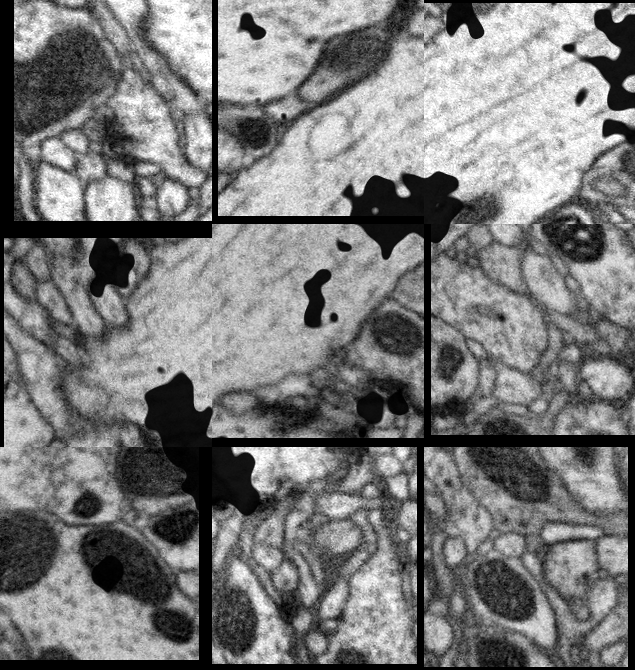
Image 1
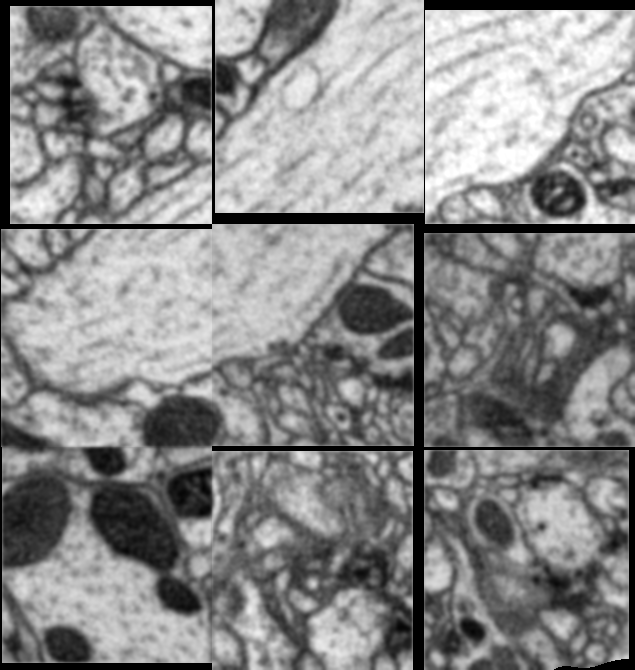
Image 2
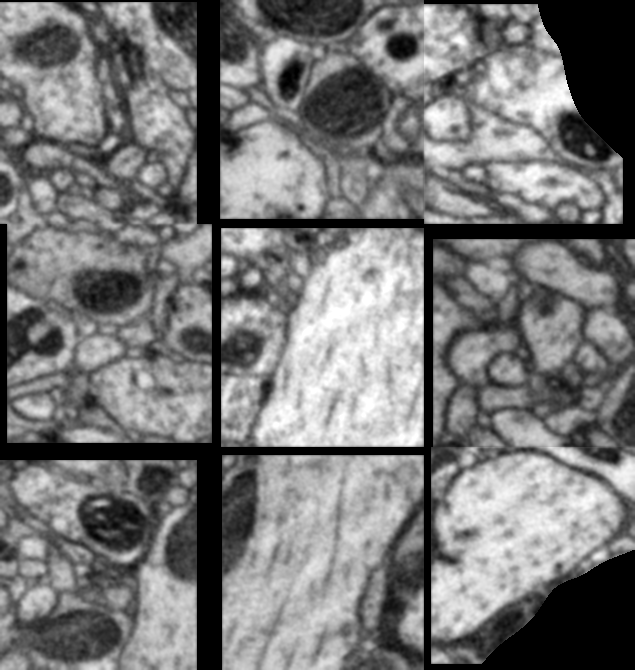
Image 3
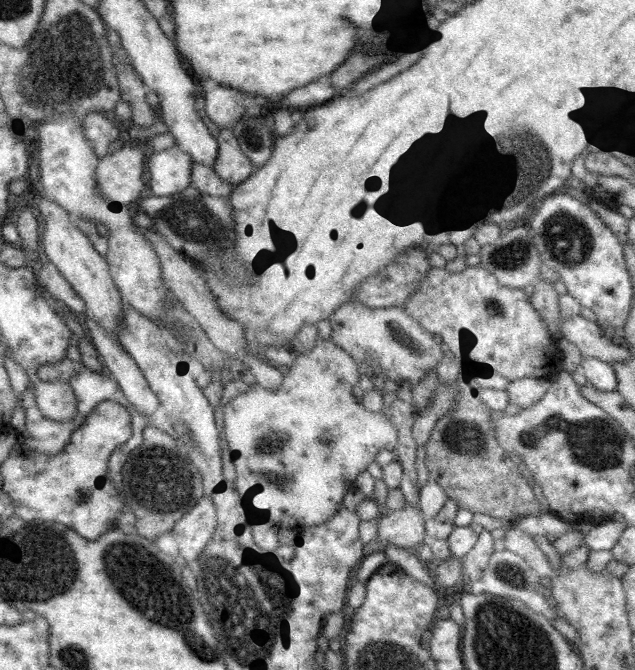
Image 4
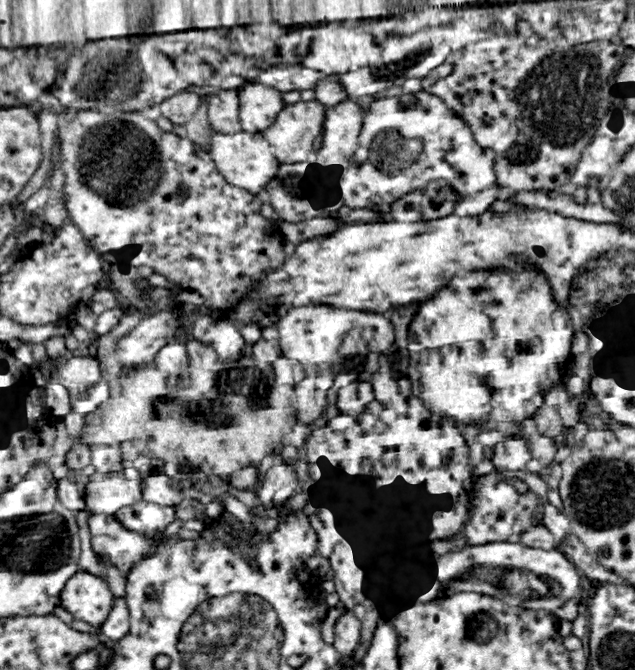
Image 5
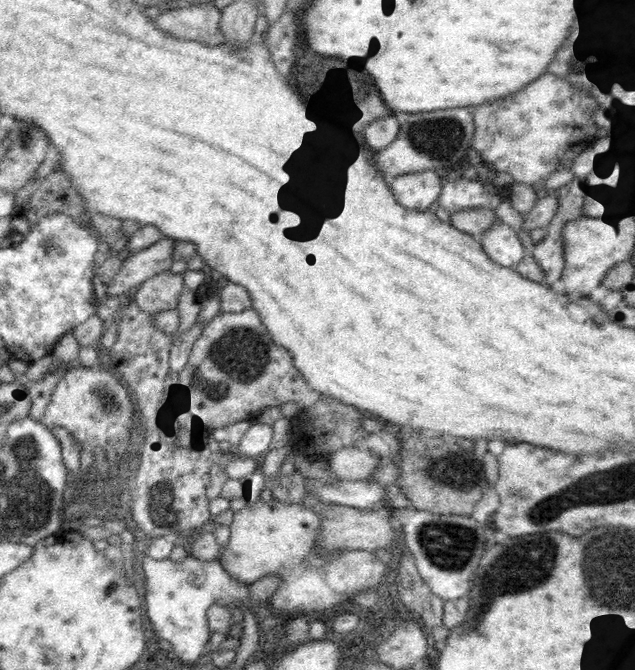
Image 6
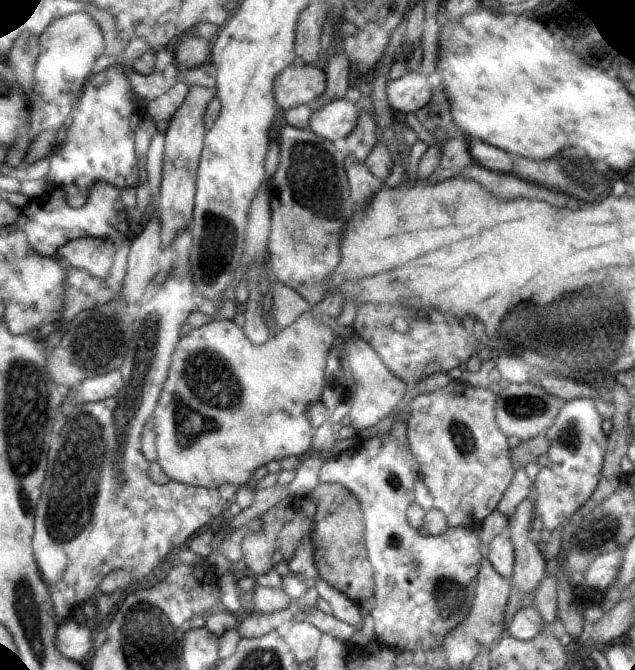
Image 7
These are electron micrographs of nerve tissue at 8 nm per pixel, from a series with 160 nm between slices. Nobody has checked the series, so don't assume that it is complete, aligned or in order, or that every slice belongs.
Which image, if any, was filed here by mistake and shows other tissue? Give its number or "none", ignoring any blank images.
5

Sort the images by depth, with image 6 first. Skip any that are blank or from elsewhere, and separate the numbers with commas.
6, 2, 1, 3, 4, 7

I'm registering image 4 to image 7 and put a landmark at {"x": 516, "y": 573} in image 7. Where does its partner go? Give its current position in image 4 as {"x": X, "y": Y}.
{"x": 625, "y": 376}

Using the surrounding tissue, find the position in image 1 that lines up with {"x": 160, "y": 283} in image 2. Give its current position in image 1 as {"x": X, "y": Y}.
{"x": 185, "y": 335}

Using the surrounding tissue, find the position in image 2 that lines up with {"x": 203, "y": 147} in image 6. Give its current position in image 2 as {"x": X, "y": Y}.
{"x": 410, "y": 71}

